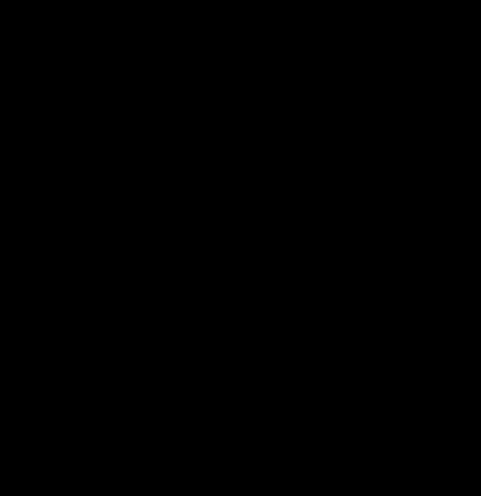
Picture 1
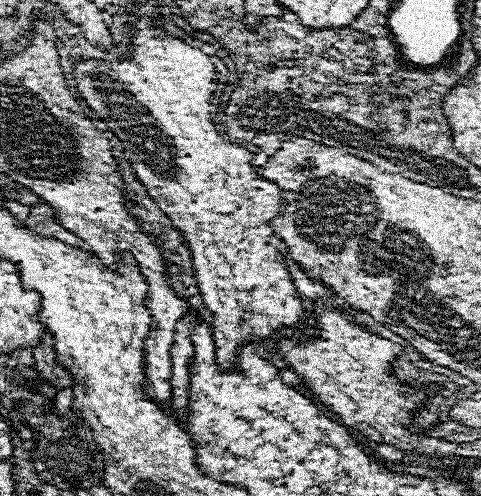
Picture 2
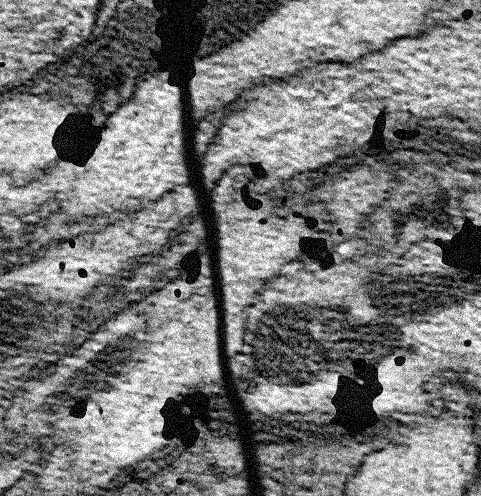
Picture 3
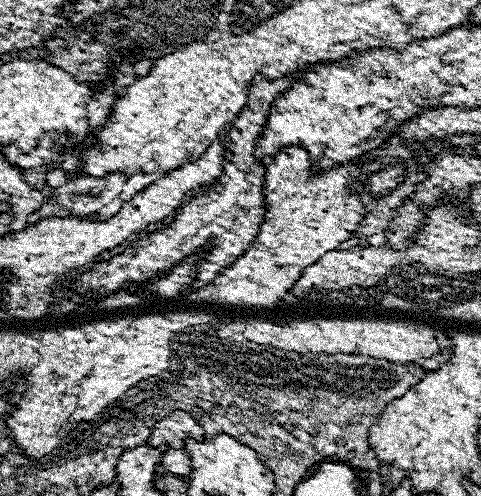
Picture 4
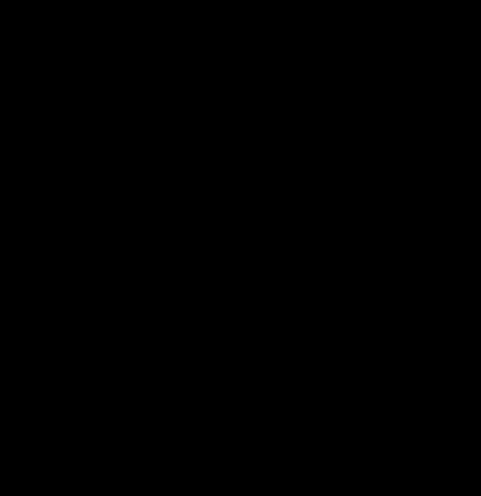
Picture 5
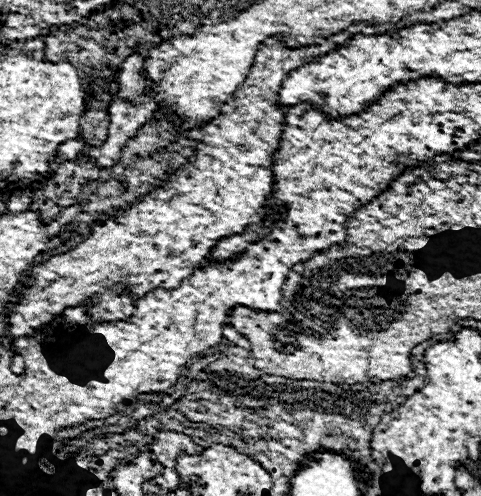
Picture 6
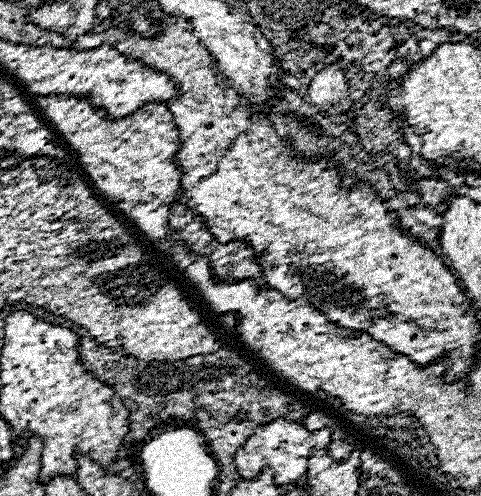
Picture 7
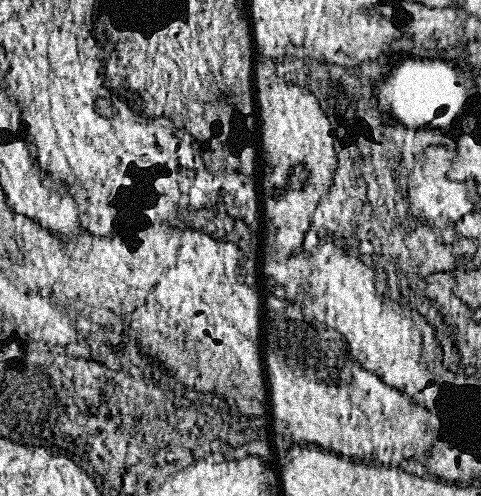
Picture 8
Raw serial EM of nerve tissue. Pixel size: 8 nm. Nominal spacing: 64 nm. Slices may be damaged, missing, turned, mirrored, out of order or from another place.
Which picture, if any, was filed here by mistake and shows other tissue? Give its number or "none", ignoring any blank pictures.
none

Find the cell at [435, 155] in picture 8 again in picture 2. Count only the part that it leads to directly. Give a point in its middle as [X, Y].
[319, 2]

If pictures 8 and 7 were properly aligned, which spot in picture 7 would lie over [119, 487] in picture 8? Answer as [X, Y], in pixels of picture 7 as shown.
[406, 37]

